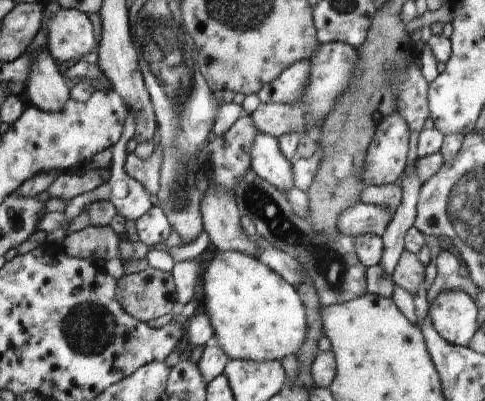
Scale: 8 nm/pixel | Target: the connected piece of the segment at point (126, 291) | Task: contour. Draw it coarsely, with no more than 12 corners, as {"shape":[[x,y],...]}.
{"shape":[[171,272],[119,279],[124,312],[148,323],[176,310]]}

